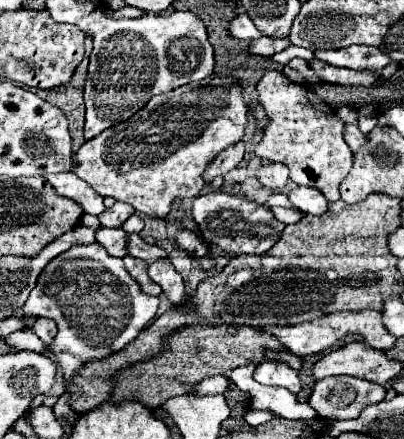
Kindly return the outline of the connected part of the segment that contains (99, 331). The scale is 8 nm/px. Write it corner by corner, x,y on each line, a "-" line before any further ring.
99,243
71,247
51,259
22,307
26,315
53,319
59,329
57,337
51,345
46,345
40,344
34,334
29,334
29,347
19,350
44,354
45,349
53,349
65,385
69,387
73,375
77,375
87,361
105,359
105,355
117,353
129,345
139,331
153,321
157,307
159,299
145,295
139,283
125,271
123,261
111,257

